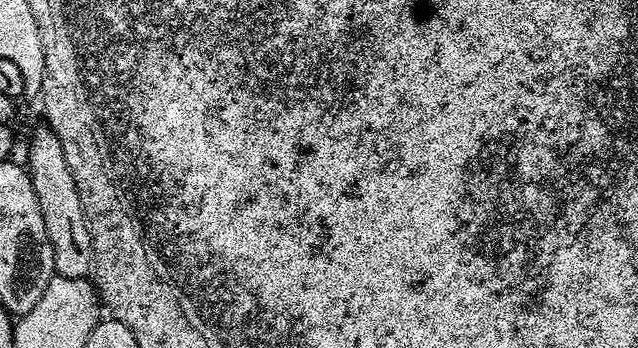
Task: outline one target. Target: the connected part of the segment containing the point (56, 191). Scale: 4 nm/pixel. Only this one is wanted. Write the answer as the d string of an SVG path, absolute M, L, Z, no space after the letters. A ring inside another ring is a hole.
M39 124L30 134L30 151L24 157L30 172L32 188L40 204L40 216L44 216L44 232L52 244L54 272L60 278L85 278L94 266L94 249L90 225L86 219L87 210L80 202L80 191L68 168L66 148L60 144L56 132L50 126ZM90 270L90 271L89 271Z

